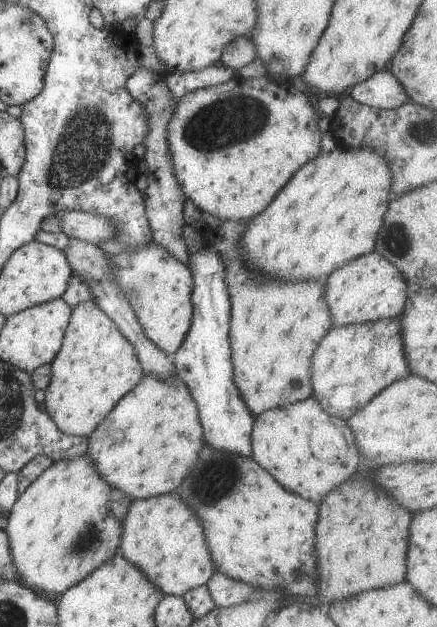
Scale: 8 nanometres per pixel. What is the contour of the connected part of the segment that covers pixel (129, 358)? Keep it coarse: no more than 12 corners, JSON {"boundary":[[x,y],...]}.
{"boundary":[[90,300],[70,312],[44,411],[87,436],[143,376]]}

